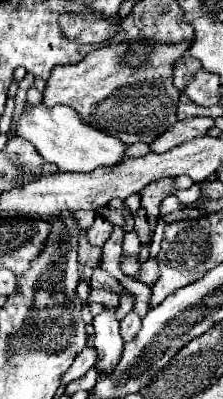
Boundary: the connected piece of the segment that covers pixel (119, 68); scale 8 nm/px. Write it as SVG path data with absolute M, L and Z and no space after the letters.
M189 43L157 45L141 69L127 67L123 45L107 45L91 51L75 65L53 67L43 91L43 105L67 105L75 109L89 127L117 137L123 143L153 143L177 121L179 91L173 85L173 63L185 55Z

